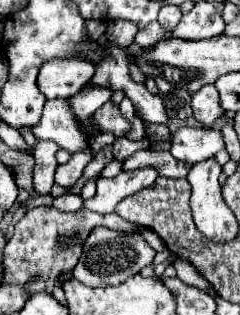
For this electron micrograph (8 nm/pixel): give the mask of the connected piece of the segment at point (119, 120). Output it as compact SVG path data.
M112 102L104 104L104 108L100 108L100 112L94 114L94 118L96 118L96 122L98 122L102 132L114 132L116 138L124 136L132 128L130 122L122 118L118 106L114 106Z

